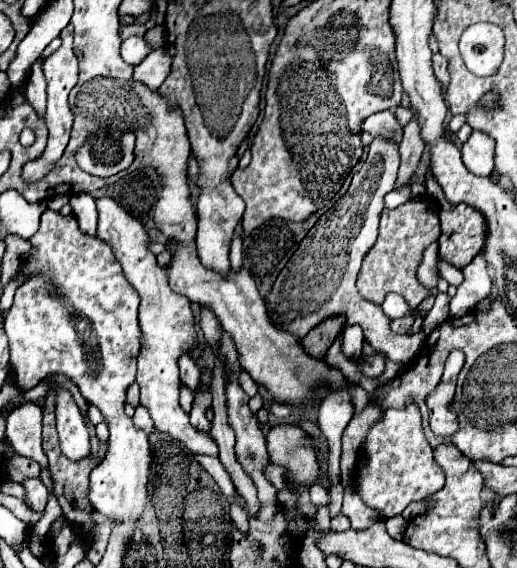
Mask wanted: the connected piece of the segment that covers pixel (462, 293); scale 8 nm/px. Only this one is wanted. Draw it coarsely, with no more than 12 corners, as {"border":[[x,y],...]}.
{"border":[[486,260],[462,268],[464,282],[450,302],[450,318],[468,314],[490,294]]}

